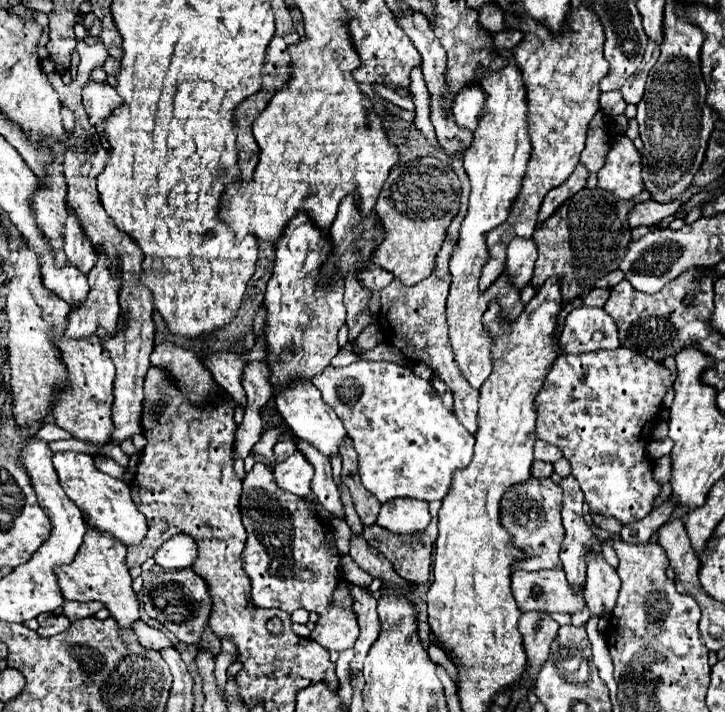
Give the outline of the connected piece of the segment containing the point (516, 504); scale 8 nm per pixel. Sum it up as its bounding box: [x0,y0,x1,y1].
[501,476,565,572]

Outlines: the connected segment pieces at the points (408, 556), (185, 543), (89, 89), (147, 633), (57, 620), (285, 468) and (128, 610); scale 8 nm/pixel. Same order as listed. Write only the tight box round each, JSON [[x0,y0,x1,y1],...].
[[363,518,437,584],[155,532,199,570],[83,82,123,124],[135,622,173,652],[37,614,71,638],[275,452,313,498],[55,528,139,630]]

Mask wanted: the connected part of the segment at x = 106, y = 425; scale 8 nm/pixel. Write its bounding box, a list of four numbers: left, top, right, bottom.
[55,336,115,446]

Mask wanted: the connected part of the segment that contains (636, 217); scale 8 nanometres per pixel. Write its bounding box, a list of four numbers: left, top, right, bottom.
[627,196,681,228]

